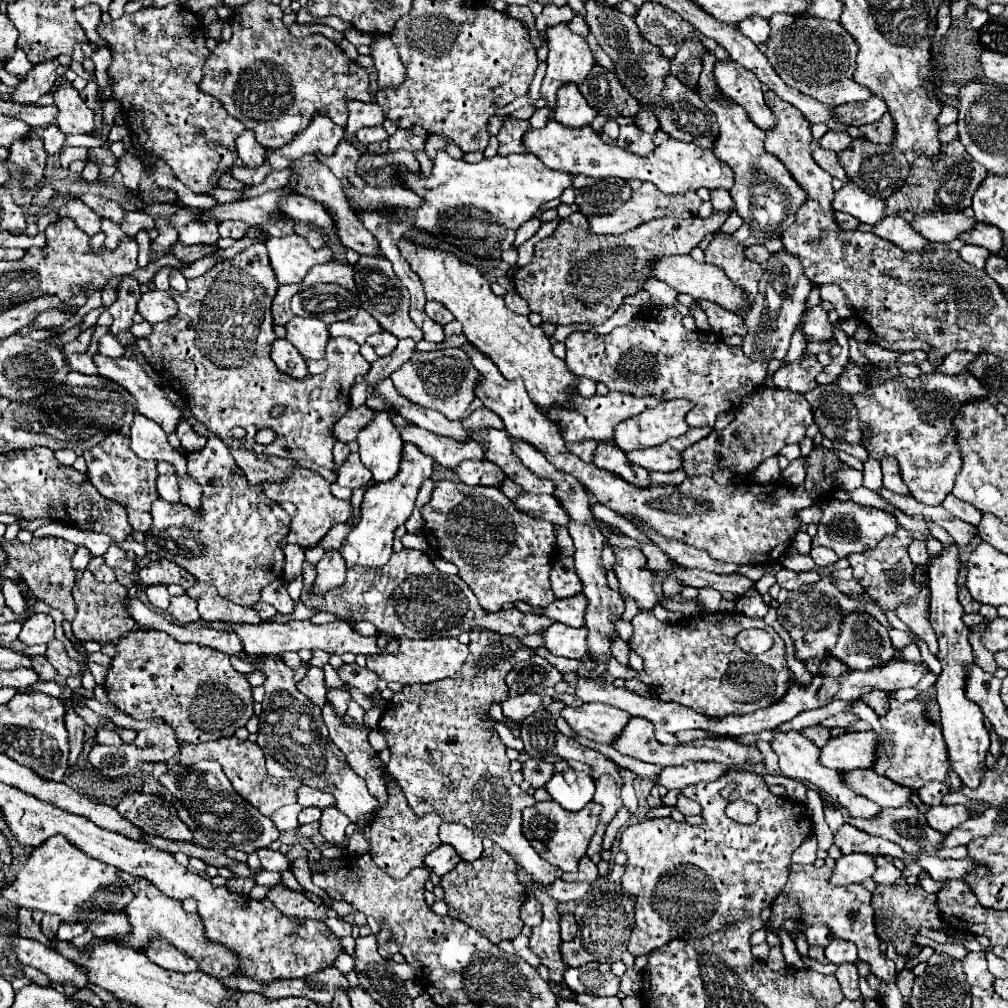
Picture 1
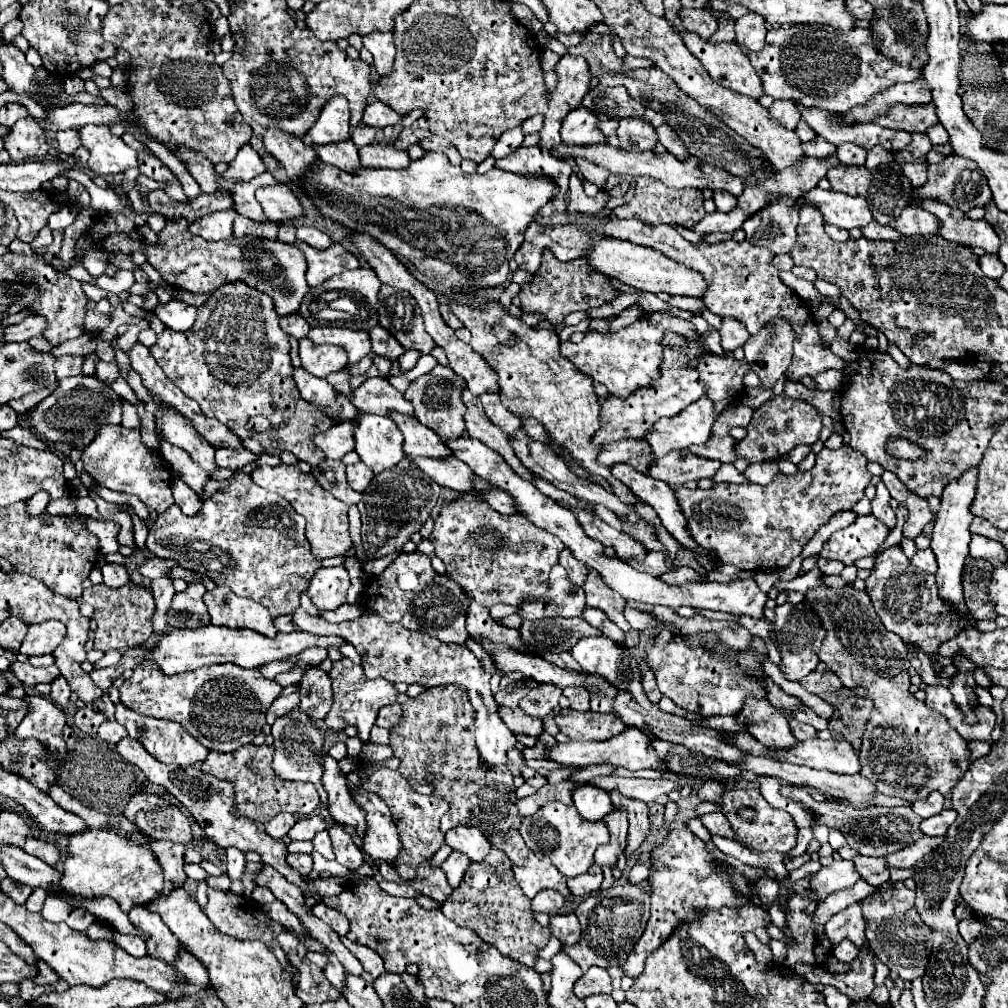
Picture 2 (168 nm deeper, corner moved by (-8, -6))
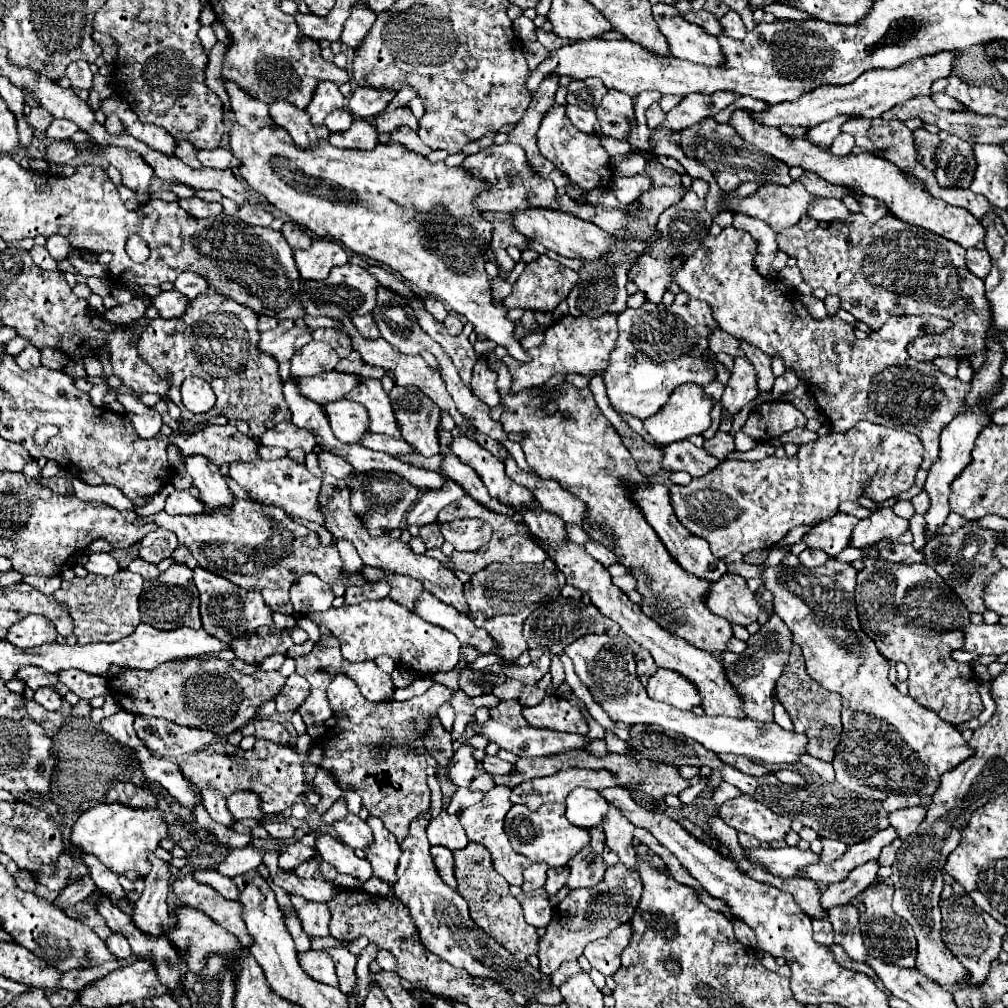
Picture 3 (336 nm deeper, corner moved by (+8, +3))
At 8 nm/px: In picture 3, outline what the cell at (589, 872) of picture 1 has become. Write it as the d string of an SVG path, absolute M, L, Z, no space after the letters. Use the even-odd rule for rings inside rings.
M564 866L564 868L550 868L550 870L548 870L548 880L546 880L546 884L544 884L546 894L548 894L548 896L554 896L554 894L564 886L566 878L568 878L568 868L566 868L566 866Z

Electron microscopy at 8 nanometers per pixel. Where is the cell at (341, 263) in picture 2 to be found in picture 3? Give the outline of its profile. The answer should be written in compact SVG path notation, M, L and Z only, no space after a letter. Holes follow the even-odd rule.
M316 240L310 250L296 250L294 258L304 280L326 280L334 266L348 262L346 250L332 240Z

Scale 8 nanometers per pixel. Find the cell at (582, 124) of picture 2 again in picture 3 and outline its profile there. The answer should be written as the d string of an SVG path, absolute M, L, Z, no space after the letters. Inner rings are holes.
M554 104L548 110L548 114L542 118L542 124L538 130L538 148L544 158L548 158L560 172L564 172L574 184L578 184L586 192L600 186L608 186L612 180L610 156L602 148L600 138L594 134L584 134L578 128L574 128L564 112L564 106Z

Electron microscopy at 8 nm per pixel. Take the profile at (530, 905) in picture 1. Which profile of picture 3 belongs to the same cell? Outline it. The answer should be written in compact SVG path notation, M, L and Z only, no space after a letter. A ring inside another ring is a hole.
M536 862L536 864L530 864L528 870L524 872L524 884L522 884L522 890L524 892L532 892L532 890L540 890L546 882L546 870L548 870L548 864L542 864L542 862Z

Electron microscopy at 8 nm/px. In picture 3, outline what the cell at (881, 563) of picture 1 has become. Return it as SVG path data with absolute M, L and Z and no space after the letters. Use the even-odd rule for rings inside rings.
M864 558L864 568L856 576L856 610L860 628L868 638L874 640L878 652L890 662L904 662L910 670L908 686L910 696L928 710L934 710L942 720L950 724L960 724L978 718L984 704L978 694L980 680L976 678L970 664L960 664L952 658L954 650L964 650L964 628L970 624L970 612L958 594L936 574L932 566L924 562L918 564L892 564L884 558Z

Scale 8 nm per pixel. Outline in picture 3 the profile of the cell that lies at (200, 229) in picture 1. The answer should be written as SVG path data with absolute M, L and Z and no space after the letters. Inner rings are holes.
M198 196L188 198L188 200L178 200L178 204L180 204L188 214L192 214L194 218L218 216L218 214L222 212L222 204L220 204L220 202L208 202L208 200L202 200L202 198L198 198Z

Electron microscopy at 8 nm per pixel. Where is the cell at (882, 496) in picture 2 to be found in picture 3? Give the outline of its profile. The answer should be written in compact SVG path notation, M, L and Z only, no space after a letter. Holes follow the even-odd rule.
M878 510L870 518L860 520L856 524L848 546L864 548L864 546L872 546L884 538L896 540L900 534L904 534L908 530L908 526L910 526L910 522L904 518L898 518L892 510Z

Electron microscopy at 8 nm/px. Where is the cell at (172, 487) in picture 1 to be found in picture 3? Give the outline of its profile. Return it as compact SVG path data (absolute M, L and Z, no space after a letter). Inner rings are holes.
M174 490L168 498L166 498L166 506L164 506L164 512L170 514L170 516L180 516L180 514L206 514L208 508L198 500L194 498L188 490L180 492L180 490Z

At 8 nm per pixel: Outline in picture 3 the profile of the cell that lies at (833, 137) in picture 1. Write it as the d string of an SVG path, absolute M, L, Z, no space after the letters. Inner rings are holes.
M840 134L840 136L838 136L834 142L832 142L830 150L832 150L834 154L844 156L844 154L850 154L854 146L856 146L856 144L854 144L854 138L852 138L850 134Z

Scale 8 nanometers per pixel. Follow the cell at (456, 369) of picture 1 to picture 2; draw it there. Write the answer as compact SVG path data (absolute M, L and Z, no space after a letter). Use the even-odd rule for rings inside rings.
M436 365L430 373L414 379L410 383L410 387L406 389L404 397L408 401L412 401L414 411L416 411L416 419L420 423L424 423L426 427L430 427L432 431L436 431L440 435L440 439L446 443L446 439L456 439L466 431L466 427L464 427L466 405L462 401L464 389L466 389L466 381L460 375L454 375L452 367Z

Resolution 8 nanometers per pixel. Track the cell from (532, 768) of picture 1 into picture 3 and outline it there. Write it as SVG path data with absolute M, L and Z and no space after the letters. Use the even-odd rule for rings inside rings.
M484 756L484 760L482 760L482 768L488 772L488 774L508 774L510 770L512 770L512 766L508 764L508 762L504 762L504 760L500 760L498 756Z

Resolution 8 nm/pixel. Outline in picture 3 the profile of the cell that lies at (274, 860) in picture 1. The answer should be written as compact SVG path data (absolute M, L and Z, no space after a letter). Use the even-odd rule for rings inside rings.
M294 842L292 846L288 846L288 850L286 850L284 854L280 854L280 866L282 866L284 870L294 870L294 868L298 868L302 862L308 862L308 860L312 860L312 858L316 858L316 856L318 856L316 848L304 846L304 844L300 844L300 842Z

